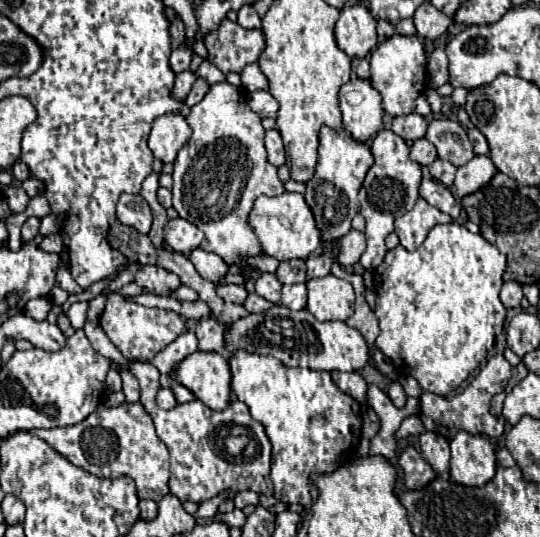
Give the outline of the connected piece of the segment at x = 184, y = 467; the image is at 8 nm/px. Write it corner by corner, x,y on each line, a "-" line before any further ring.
133,363
131,371
137,378
140,386
140,403
146,413
152,417
156,433
160,441
170,451
170,493
176,495
180,501
194,501
202,503
206,499
216,497
220,491
256,491
258,495
274,495
274,485
270,483
270,439
256,419
252,419
248,407
238,399
232,399
224,411
214,411
202,401
194,399
184,405
176,405
170,411
164,411
156,405
156,394
160,389
160,372
150,363

